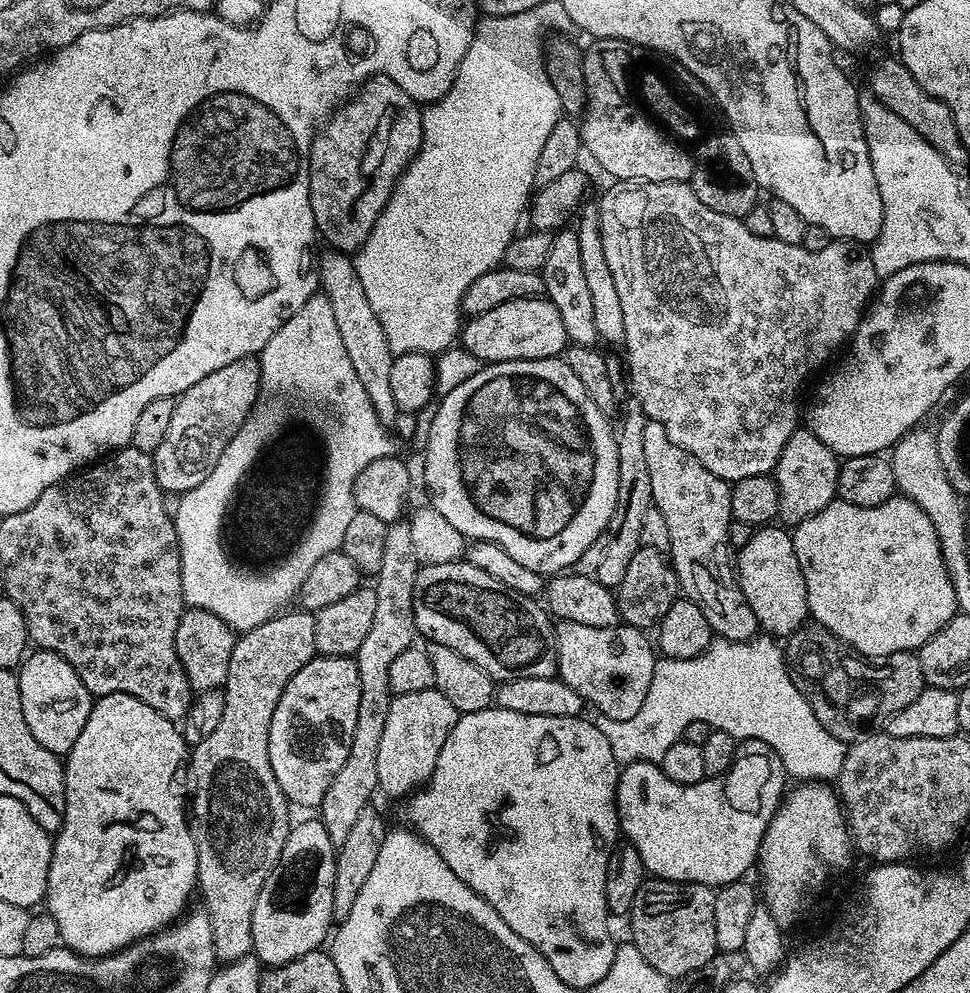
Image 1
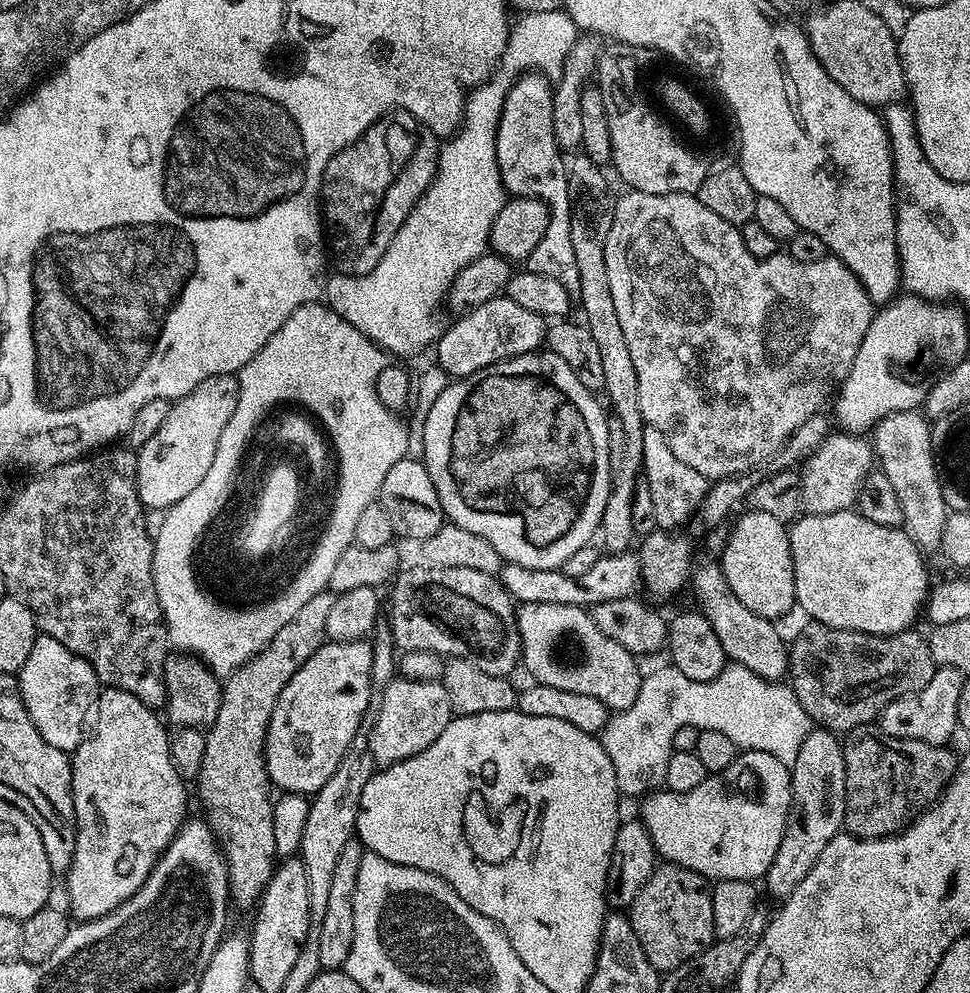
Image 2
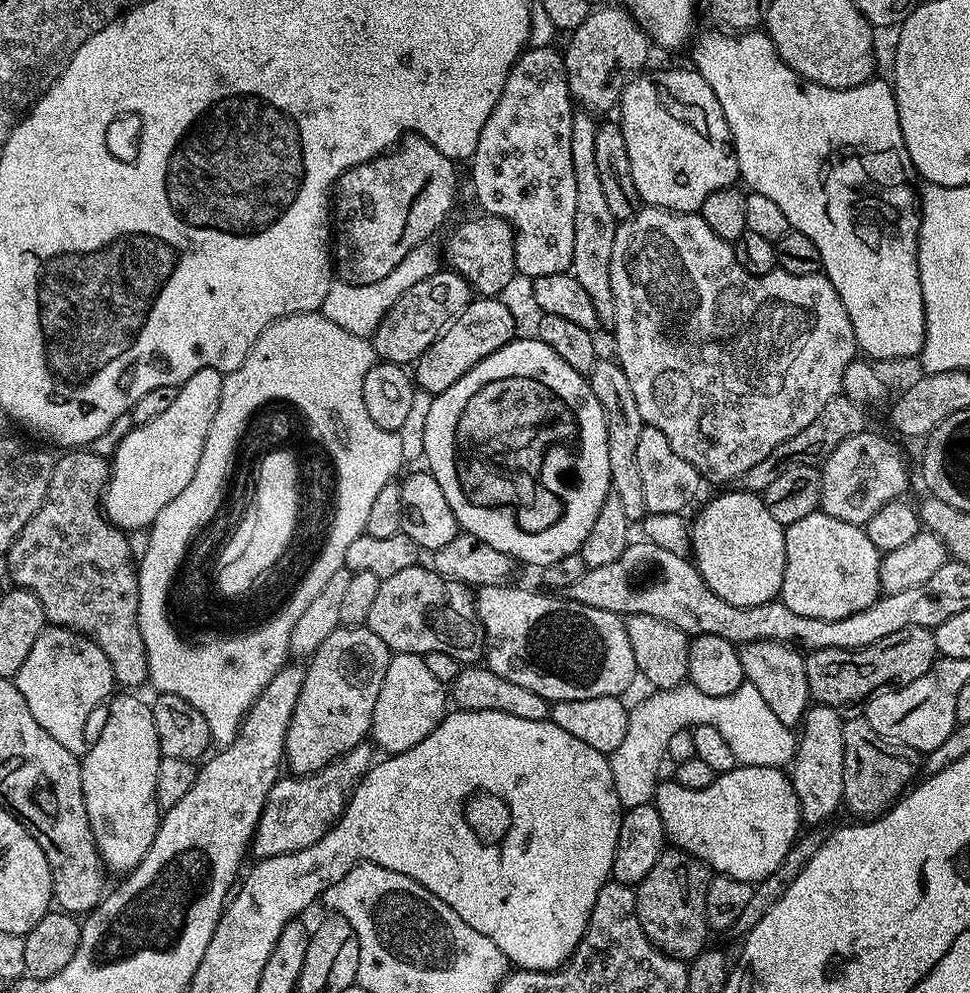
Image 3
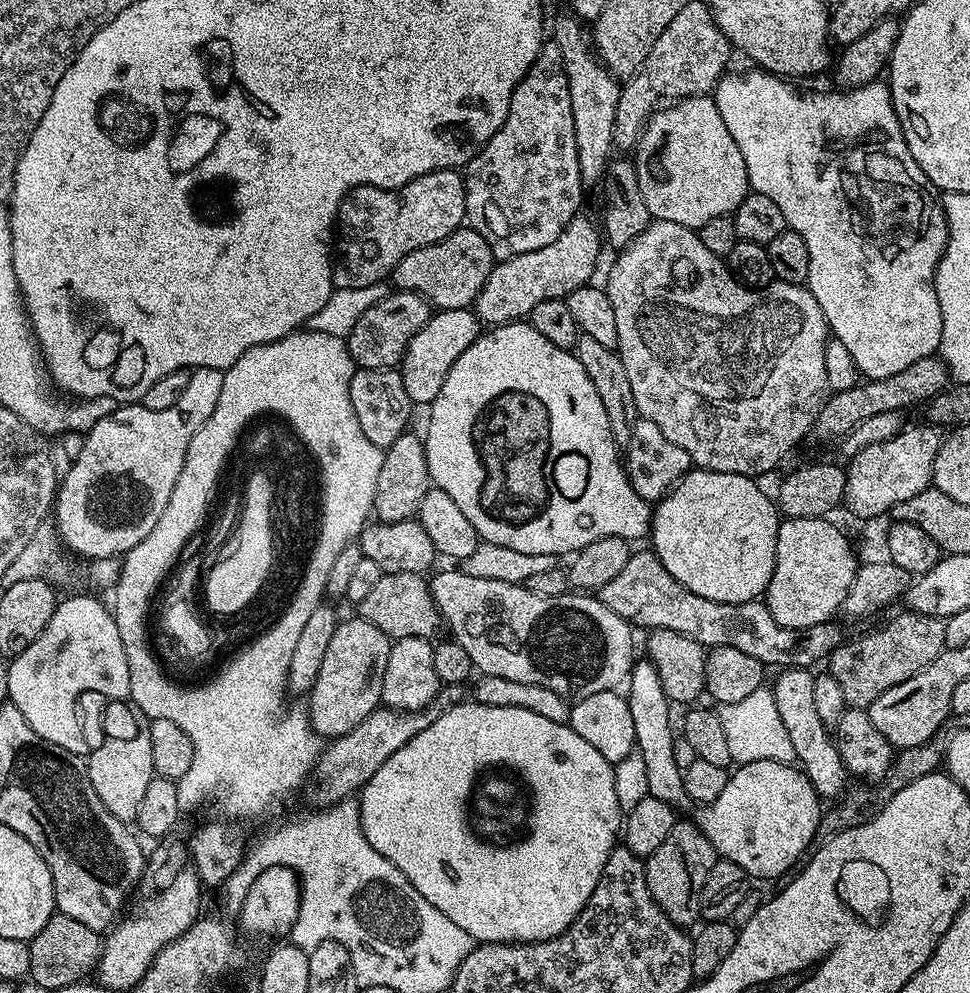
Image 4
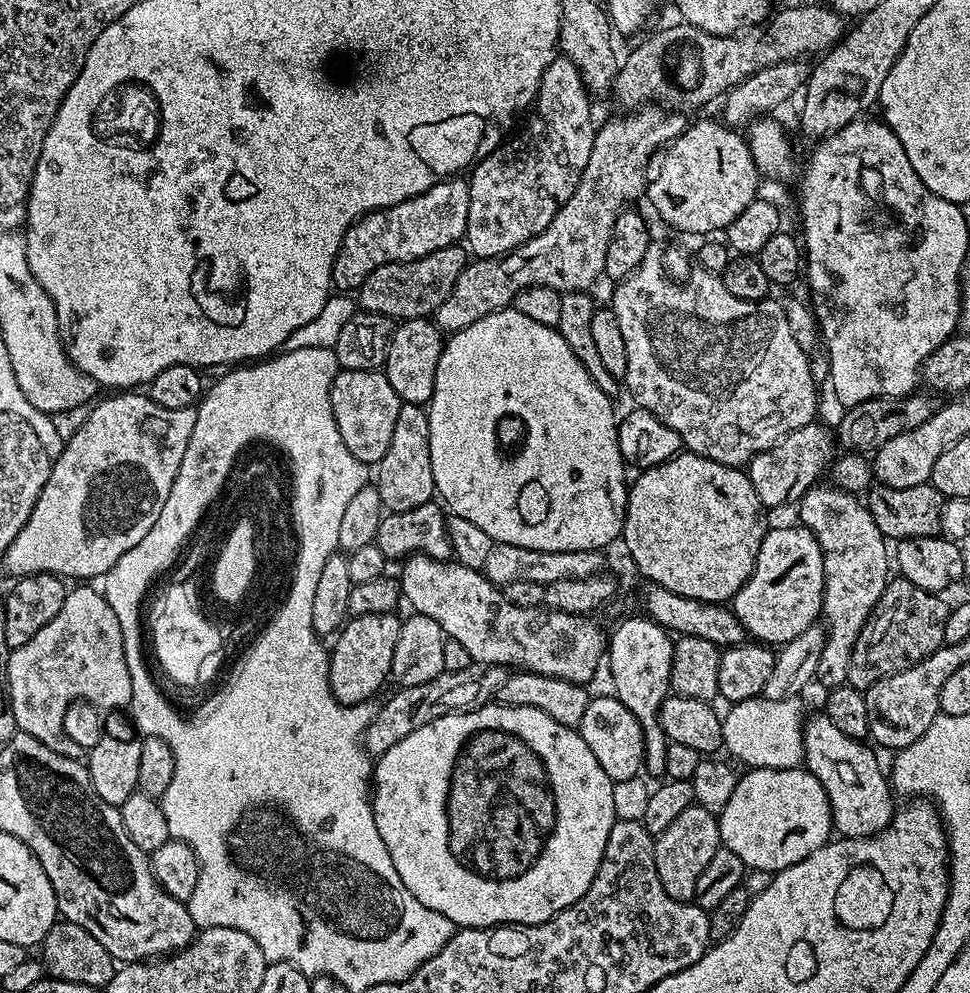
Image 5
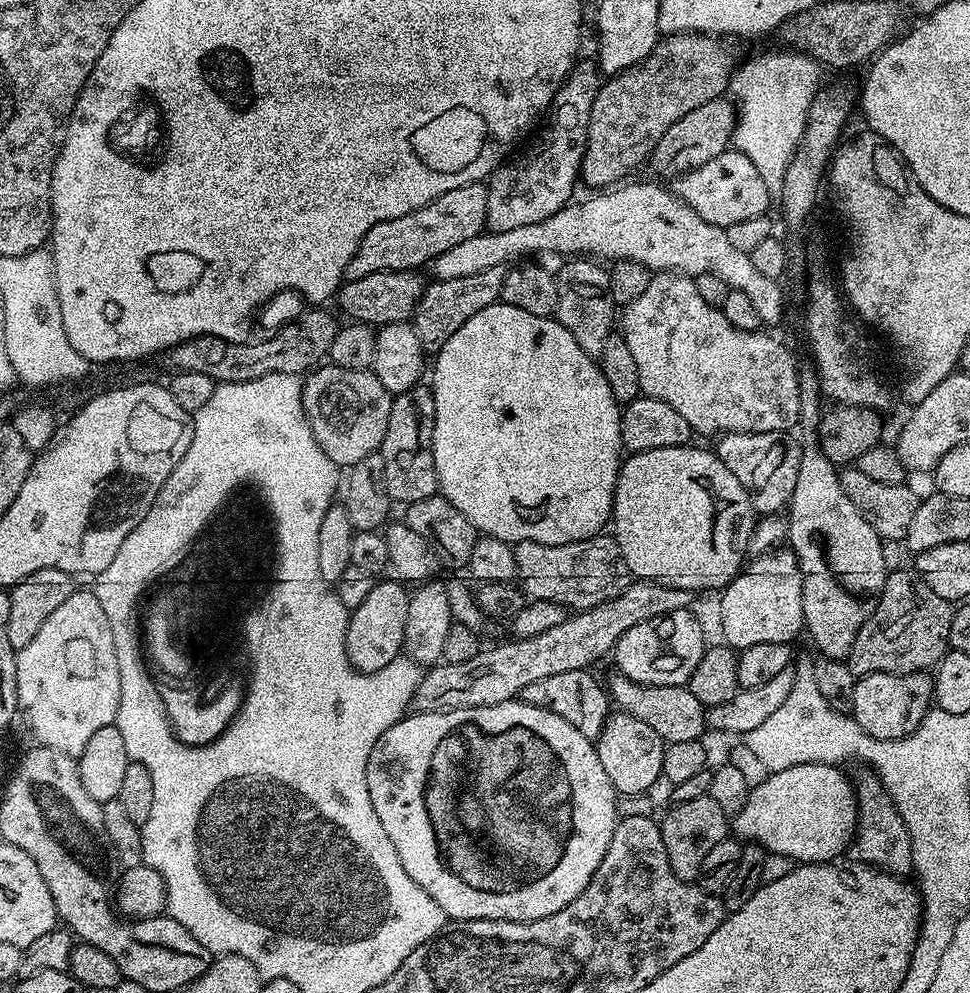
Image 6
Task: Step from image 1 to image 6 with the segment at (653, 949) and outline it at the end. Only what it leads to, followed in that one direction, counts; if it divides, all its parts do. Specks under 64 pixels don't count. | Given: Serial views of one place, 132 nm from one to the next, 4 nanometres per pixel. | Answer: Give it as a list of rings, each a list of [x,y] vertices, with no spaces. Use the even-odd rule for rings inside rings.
[[[709,795],[690,798],[690,802],[673,803],[671,807],[672,809],[665,814],[664,820],[659,821],[670,870],[683,880],[699,881],[702,862],[706,859],[706,854],[710,854],[710,850],[714,850],[718,842],[729,839],[730,817]]]

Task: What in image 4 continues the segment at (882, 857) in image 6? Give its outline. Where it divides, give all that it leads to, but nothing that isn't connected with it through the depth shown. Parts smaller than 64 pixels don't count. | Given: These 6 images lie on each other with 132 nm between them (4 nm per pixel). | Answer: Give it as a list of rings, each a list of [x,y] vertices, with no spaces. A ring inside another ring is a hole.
[[[786,668],[775,675],[776,681],[771,681],[770,687],[774,702],[778,702],[778,714],[782,717],[782,726],[786,726],[790,746],[794,746],[795,763],[808,775],[809,782],[821,798],[839,797],[845,791],[844,783],[849,783],[850,777],[840,757],[840,749],[830,735],[829,725],[818,718],[818,710],[814,707],[816,676],[807,668]]]

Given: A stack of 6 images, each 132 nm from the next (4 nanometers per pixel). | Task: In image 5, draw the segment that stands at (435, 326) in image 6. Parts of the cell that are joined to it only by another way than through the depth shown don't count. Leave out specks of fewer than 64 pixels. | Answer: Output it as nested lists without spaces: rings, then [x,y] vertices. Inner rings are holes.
[[[659,103],[641,104],[635,110],[625,111],[624,116],[616,116],[613,120],[602,123],[596,129],[594,146],[590,150],[590,158],[586,161],[586,170],[582,170],[582,178],[570,194],[556,209],[554,222],[542,230],[530,242],[518,246],[513,252],[503,256],[486,256],[473,259],[458,274],[458,282],[454,282],[454,290],[438,306],[434,313],[434,323],[441,333],[451,334],[470,326],[470,322],[478,322],[478,318],[486,318],[486,314],[494,314],[498,310],[509,307],[512,300],[522,290],[530,286],[550,286],[559,292],[588,292],[596,279],[604,276],[606,266],[606,246],[610,246],[610,230],[614,226],[619,212],[629,207],[631,200],[645,195],[646,185],[650,180],[648,163],[665,146],[678,139],[687,130],[690,120],[676,110],[669,110]]]

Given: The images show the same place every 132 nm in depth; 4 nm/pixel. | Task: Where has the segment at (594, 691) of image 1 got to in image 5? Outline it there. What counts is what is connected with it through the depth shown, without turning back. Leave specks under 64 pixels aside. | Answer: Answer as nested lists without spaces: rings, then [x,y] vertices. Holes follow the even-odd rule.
[[[414,555],[409,556],[403,561],[400,576],[398,575],[398,592],[401,597],[408,599],[408,604],[412,607],[413,613],[425,616],[426,618],[434,618],[434,622],[438,622],[438,626],[442,626],[445,637],[454,642],[462,642],[462,647],[470,654],[473,662],[478,664],[502,664],[508,670],[523,670],[526,672],[537,672],[538,674],[546,674],[550,678],[562,678],[566,682],[574,682],[575,684],[587,685],[588,679],[596,672],[596,667],[601,667],[602,661],[606,656],[606,632],[603,632],[598,625],[595,624],[591,615],[576,615],[574,613],[555,612],[545,606],[538,608],[527,608],[526,606],[514,606],[514,602],[510,602],[504,597],[503,591],[497,585],[491,584],[483,571],[479,568],[471,568],[470,566],[462,566],[457,564],[455,559],[435,560],[429,556]]]

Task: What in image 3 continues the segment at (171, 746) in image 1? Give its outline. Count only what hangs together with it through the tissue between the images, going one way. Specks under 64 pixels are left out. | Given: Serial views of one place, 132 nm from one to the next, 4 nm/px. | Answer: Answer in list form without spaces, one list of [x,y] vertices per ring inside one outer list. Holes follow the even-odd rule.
[[[116,694],[107,701],[108,717],[80,760],[80,773],[86,818],[90,822],[96,851],[100,853],[101,861],[109,873],[127,874],[138,866],[138,862],[142,862],[142,858],[146,858],[160,828],[162,810],[156,804],[156,787],[161,755],[151,707],[147,703],[143,704],[136,694],[120,695],[124,696]]]

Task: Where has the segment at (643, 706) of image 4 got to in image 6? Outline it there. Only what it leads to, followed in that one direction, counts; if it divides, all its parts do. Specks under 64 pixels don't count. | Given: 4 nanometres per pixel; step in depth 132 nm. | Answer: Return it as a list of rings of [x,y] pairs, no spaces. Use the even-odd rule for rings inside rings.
[[[683,608],[674,610],[674,614],[662,614],[658,618],[650,618],[650,622],[638,622],[638,626],[630,626],[630,630],[626,630],[626,634],[622,634],[622,638],[618,638],[616,643],[614,649],[615,671],[639,684],[649,684],[650,686],[687,685],[694,670],[698,670],[698,662],[702,662],[702,654],[706,647],[704,628],[691,616],[692,614],[689,609]]]

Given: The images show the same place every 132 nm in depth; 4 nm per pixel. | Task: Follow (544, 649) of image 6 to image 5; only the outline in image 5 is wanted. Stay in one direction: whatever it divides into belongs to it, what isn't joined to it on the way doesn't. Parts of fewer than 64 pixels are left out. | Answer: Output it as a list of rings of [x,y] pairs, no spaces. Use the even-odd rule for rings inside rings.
[[[473,663],[466,670],[454,670],[438,674],[438,678],[430,678],[430,682],[410,686],[397,687],[396,693],[385,702],[384,708],[375,709],[372,721],[366,733],[364,750],[369,756],[378,758],[390,746],[398,746],[406,734],[414,734],[418,726],[426,726],[426,722],[434,722],[434,718],[442,718],[450,712],[466,712],[473,708],[482,708],[495,697],[498,686],[502,686],[506,669],[502,664]]]

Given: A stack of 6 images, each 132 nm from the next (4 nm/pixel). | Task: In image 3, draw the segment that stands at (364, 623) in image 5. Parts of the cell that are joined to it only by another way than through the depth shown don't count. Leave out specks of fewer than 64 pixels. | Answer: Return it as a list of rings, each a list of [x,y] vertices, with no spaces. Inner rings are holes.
[[[341,626],[330,634],[312,653],[304,669],[304,681],[298,694],[298,702],[294,706],[294,714],[290,718],[290,726],[286,730],[286,742],[284,743],[284,760],[293,773],[297,776],[311,776],[318,770],[322,770],[331,760],[336,760],[340,756],[345,756],[350,749],[359,744],[365,743],[366,737],[372,731],[372,715],[374,714],[374,702],[378,702],[378,690],[382,690],[382,678],[386,678],[386,666],[390,659],[390,650],[378,634],[374,634],[367,626]]]

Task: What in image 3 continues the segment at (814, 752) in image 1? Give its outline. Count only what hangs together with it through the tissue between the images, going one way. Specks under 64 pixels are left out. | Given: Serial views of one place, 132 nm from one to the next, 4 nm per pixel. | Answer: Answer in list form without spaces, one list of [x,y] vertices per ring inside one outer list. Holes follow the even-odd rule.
[[[682,683],[676,688],[662,688],[651,693],[641,704],[632,704],[628,709],[626,738],[622,746],[608,756],[608,765],[614,778],[614,790],[620,799],[621,809],[646,806],[656,799],[656,786],[661,783],[660,763],[665,763],[670,746],[670,737],[683,728],[693,729],[697,724],[714,726],[722,733],[737,765],[753,764],[767,768],[783,769],[791,765],[796,754],[797,737],[793,729],[778,722],[774,710],[766,706],[762,694],[754,686],[745,683],[734,690],[734,694],[711,696],[702,694],[690,683]]]

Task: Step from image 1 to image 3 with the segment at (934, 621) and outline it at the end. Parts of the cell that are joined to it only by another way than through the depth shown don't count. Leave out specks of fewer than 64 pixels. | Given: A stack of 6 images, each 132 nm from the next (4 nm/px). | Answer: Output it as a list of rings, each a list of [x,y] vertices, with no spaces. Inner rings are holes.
[[[817,510],[787,525],[784,537],[786,570],[778,598],[794,614],[823,620],[850,618],[850,614],[858,614],[880,599],[882,553],[861,525],[830,518],[830,514]]]

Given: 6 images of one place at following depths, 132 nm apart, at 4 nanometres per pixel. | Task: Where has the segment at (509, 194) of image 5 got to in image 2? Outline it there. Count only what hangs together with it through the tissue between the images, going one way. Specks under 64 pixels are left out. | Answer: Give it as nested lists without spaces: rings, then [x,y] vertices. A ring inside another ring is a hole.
[[[528,71],[510,86],[497,124],[496,148],[500,180],[512,196],[529,196],[548,206],[548,225],[542,242],[534,246],[526,261],[527,271],[558,278],[573,294],[580,291],[578,261],[574,258],[574,242],[570,242],[572,199],[568,193],[568,170],[562,149],[554,138],[552,114],[553,81],[540,71]]]

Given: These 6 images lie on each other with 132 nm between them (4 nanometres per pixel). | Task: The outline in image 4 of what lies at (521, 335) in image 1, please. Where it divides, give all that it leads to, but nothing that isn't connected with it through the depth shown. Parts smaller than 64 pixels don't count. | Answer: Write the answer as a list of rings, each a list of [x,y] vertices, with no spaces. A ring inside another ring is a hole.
[[[472,308],[433,311],[432,317],[410,338],[404,356],[400,359],[398,371],[402,378],[402,386],[406,386],[406,394],[410,394],[413,405],[431,405],[432,399],[442,390],[442,382],[446,382],[446,374],[450,374],[450,366],[462,358],[466,346],[470,346],[482,331],[482,321]]]

